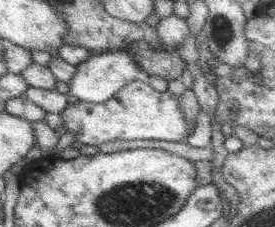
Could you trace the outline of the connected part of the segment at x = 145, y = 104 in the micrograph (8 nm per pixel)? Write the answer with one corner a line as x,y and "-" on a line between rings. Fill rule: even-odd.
141,78
121,87
104,103
67,104
64,111
58,114
62,126
74,136
74,141
95,148
115,140
183,142
191,132
178,105
177,95
168,90
158,92

